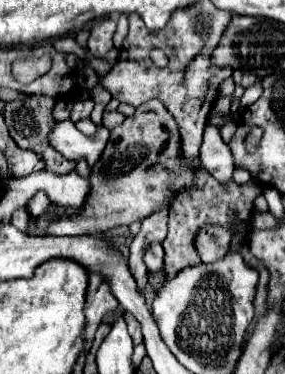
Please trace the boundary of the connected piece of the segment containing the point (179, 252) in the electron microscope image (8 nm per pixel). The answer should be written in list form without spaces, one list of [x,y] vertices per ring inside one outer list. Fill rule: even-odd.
[[[199,169],[195,185],[191,189],[187,189],[185,193],[179,193],[173,199],[173,203],[169,207],[169,233],[167,233],[165,241],[163,241],[163,249],[165,249],[165,281],[167,281],[167,279],[173,279],[181,269],[201,263],[199,253],[195,251],[195,233],[203,225],[221,225],[221,227],[233,229],[233,239],[231,239],[229,251],[231,253],[241,253],[245,263],[255,267],[259,273],[255,301],[253,301],[253,305],[255,305],[255,319],[249,325],[251,329],[245,335],[245,339],[253,333],[255,323],[259,319],[263,319],[263,315],[267,311],[266,298],[269,272],[262,265],[261,261],[249,253],[249,247],[247,247],[247,239],[249,239],[249,233],[253,229],[253,221],[251,221],[253,219],[253,201],[255,201],[257,195],[261,195],[261,185],[255,183],[255,181],[249,181],[247,185],[237,185],[235,181],[229,181],[229,183],[223,185],[223,183],[215,181],[205,169]],[[239,225],[243,225],[243,229]]]

